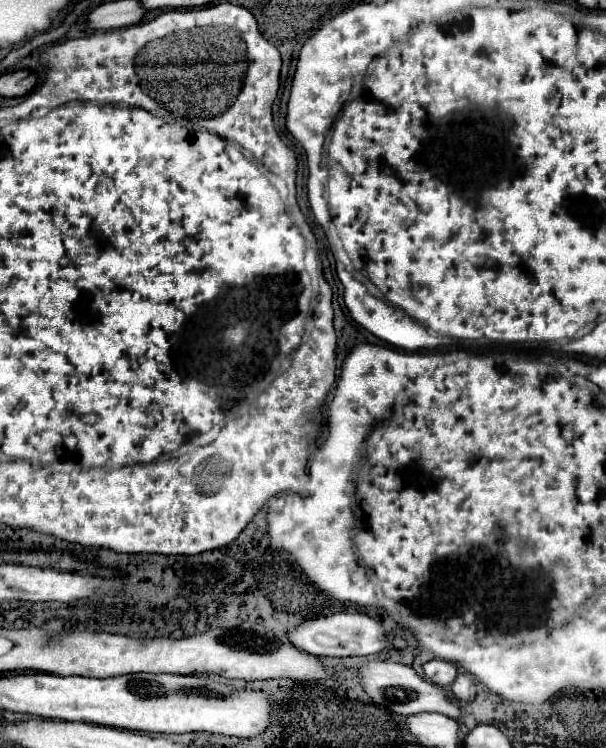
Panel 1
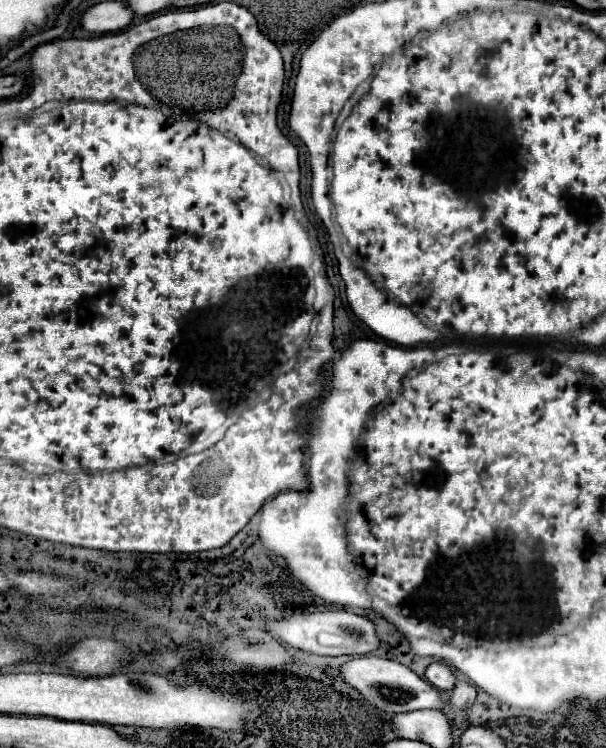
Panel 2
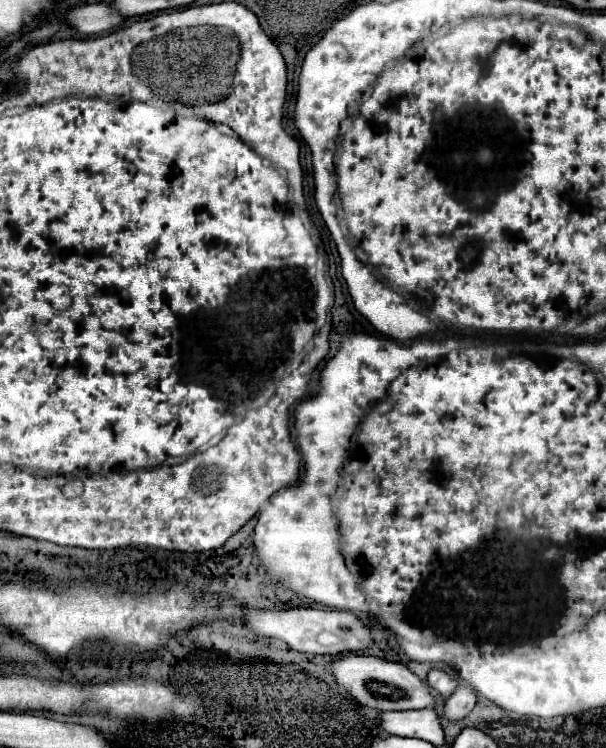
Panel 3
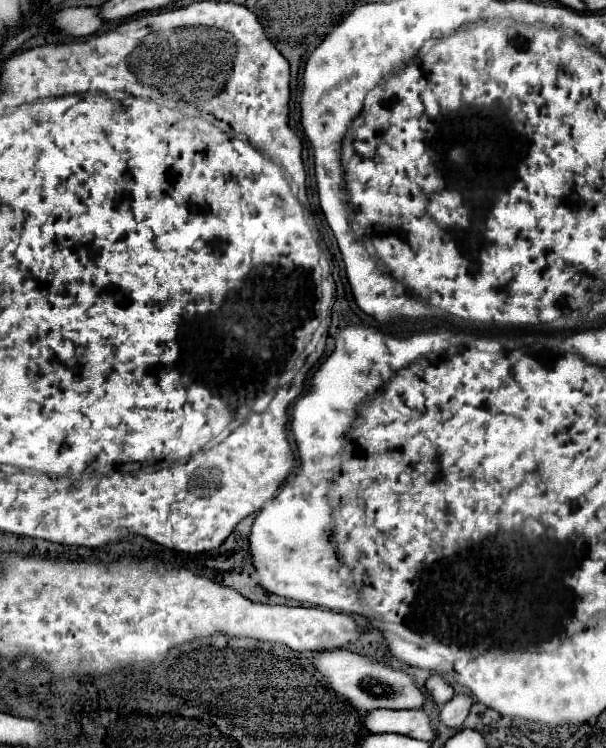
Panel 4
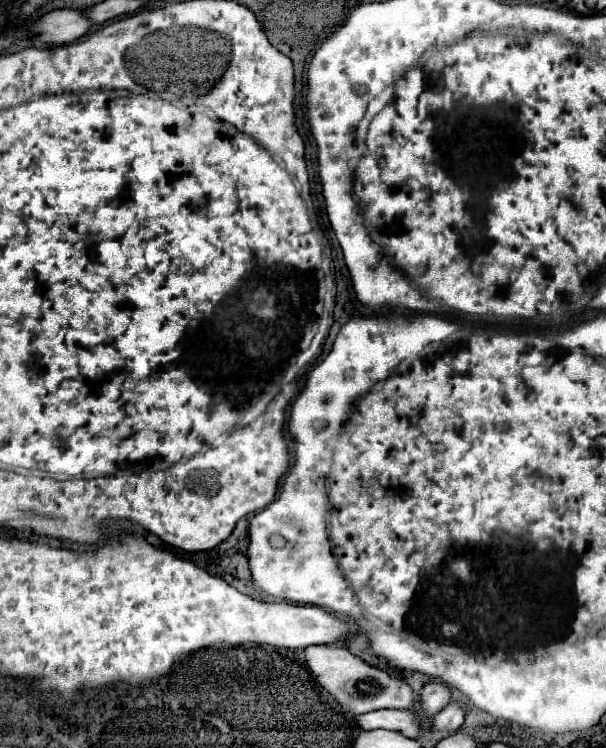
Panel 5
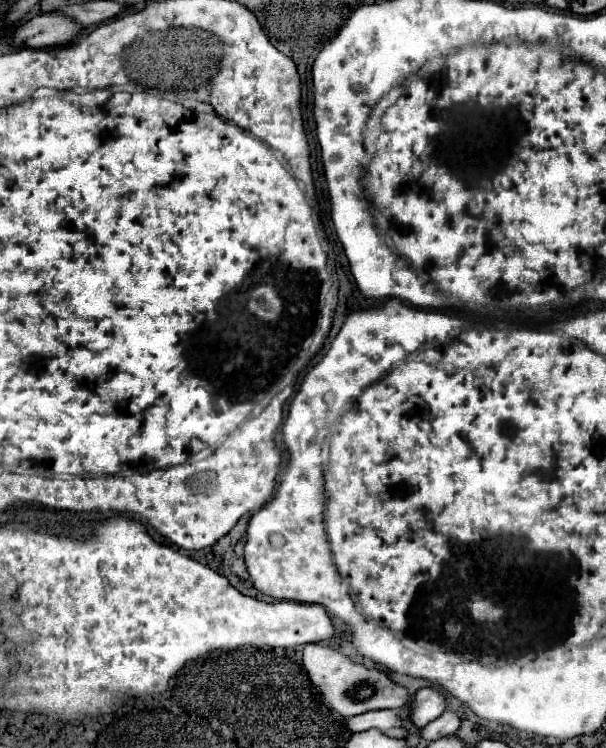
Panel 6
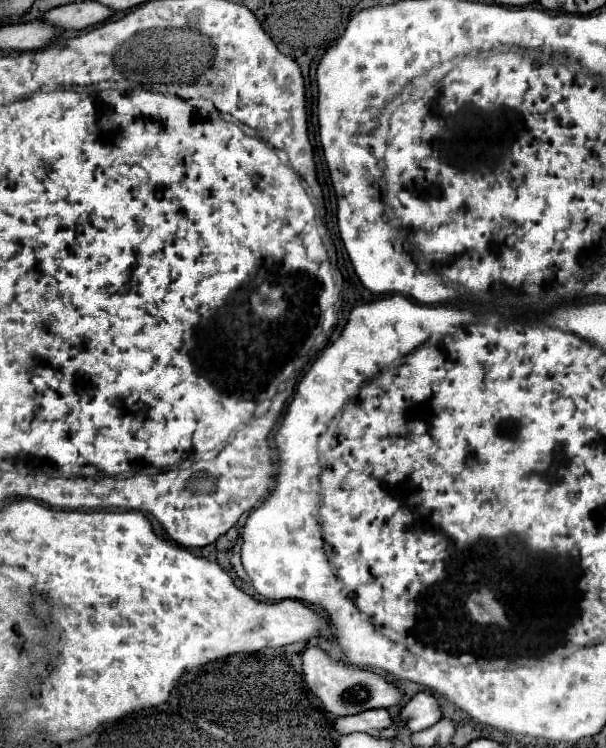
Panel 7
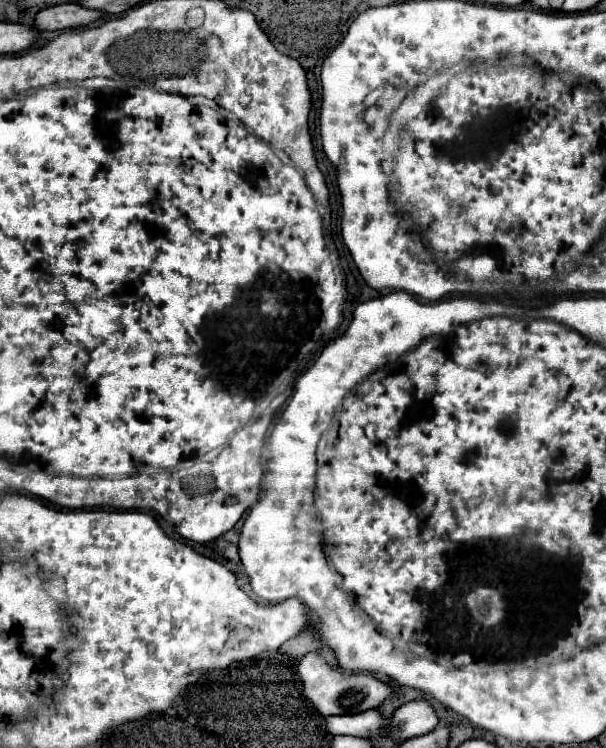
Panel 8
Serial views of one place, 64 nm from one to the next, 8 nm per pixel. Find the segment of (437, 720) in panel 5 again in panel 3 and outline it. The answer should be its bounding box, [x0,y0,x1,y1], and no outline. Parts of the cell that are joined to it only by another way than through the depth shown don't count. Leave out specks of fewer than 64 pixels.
[444,686,476,722]

